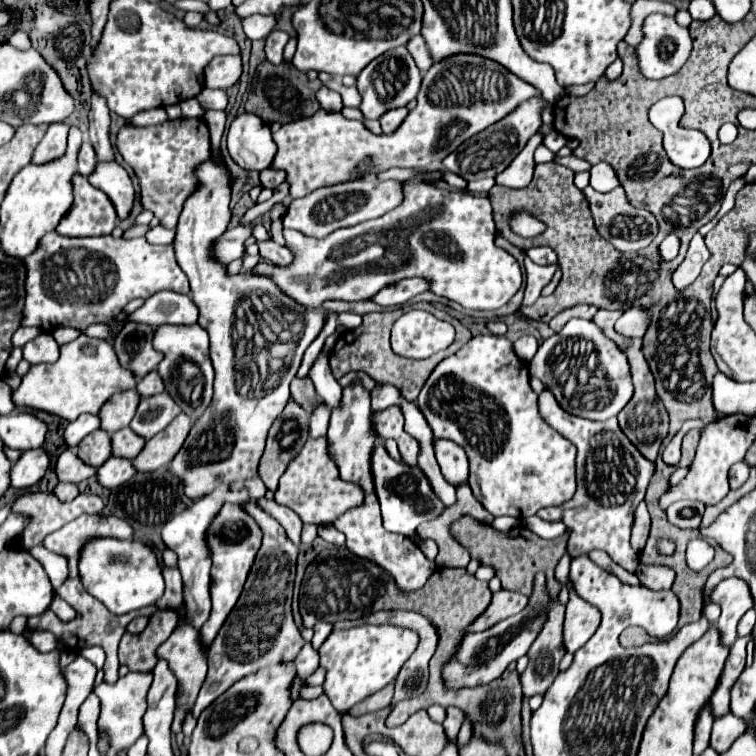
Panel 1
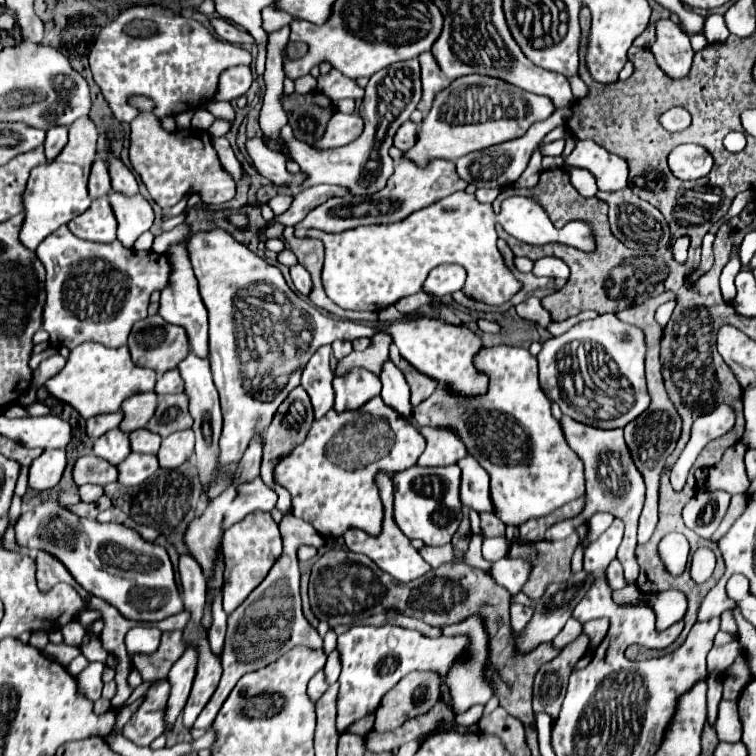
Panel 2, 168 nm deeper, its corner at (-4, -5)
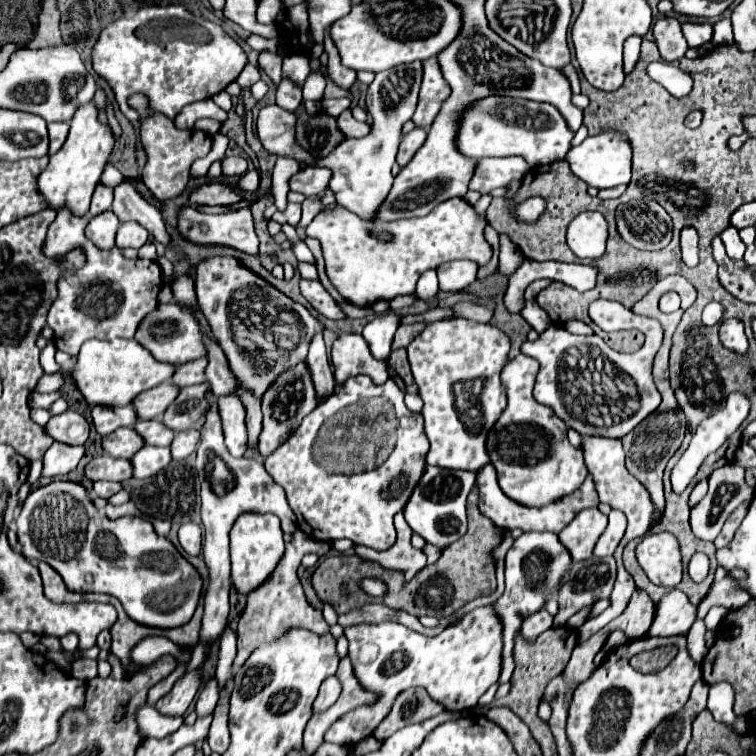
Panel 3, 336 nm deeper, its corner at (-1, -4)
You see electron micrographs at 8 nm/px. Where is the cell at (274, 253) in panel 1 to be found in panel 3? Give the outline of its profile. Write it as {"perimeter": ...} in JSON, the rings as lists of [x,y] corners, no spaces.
{"perimeter":[[[300,278],[300,294],[312,304],[314,310],[318,310],[322,316],[330,318],[330,320],[340,320],[344,318],[342,310],[338,308],[338,304],[332,300],[332,296],[322,288],[322,284],[318,280],[306,280]]]}

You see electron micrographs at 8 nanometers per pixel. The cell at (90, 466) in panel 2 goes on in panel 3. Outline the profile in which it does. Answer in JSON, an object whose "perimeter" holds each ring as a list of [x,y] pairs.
{"perimeter":[[[108,454],[92,458],[86,468],[84,476],[92,482],[96,480],[112,480],[112,482],[124,482],[132,476],[132,466],[130,460],[116,460]]]}

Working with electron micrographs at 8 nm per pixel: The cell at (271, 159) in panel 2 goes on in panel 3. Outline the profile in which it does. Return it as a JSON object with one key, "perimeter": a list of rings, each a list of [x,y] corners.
{"perimeter":[[[302,168],[298,174],[294,174],[288,182],[292,192],[302,192],[304,196],[318,196],[328,188],[332,172],[326,168]]]}

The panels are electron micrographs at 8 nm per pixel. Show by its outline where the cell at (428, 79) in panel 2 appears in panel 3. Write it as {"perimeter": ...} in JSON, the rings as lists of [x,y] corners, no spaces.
{"perimeter":[[[424,60],[424,78],[422,78],[422,88],[420,88],[420,100],[416,106],[416,112],[412,116],[412,122],[424,130],[430,128],[432,120],[440,112],[442,102],[450,96],[450,88],[446,80],[442,78],[438,60]]]}

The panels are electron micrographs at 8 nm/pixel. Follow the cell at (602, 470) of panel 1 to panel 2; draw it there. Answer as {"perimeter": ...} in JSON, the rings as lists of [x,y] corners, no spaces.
{"perimeter":[[[563,417],[561,421],[563,433],[567,437],[569,447],[581,457],[581,461],[585,463],[585,479],[587,479],[587,493],[585,493],[585,509],[579,517],[575,517],[573,521],[559,521],[559,525],[553,525],[547,531],[547,541],[557,541],[557,539],[565,539],[569,533],[575,531],[575,527],[579,523],[583,523],[585,519],[589,519],[593,513],[599,511],[607,511],[619,519],[623,519],[625,523],[625,537],[623,537],[623,547],[617,553],[617,559],[621,561],[623,569],[625,569],[625,581],[627,583],[635,583],[637,575],[639,575],[639,567],[633,555],[633,549],[637,545],[637,523],[639,523],[639,515],[643,509],[643,501],[645,501],[645,485],[643,485],[643,477],[639,477],[639,471],[635,469],[629,449],[625,445],[623,439],[623,429],[613,429],[613,431],[603,431],[603,429],[595,429],[583,423],[577,423],[569,417]]]}

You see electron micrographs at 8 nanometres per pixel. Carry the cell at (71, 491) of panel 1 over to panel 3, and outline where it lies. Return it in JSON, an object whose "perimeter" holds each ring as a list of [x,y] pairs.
{"perimeter":[[[94,482],[94,494],[100,496],[100,498],[108,498],[112,494],[116,494],[118,490],[122,490],[120,484],[114,484],[114,482]]]}

